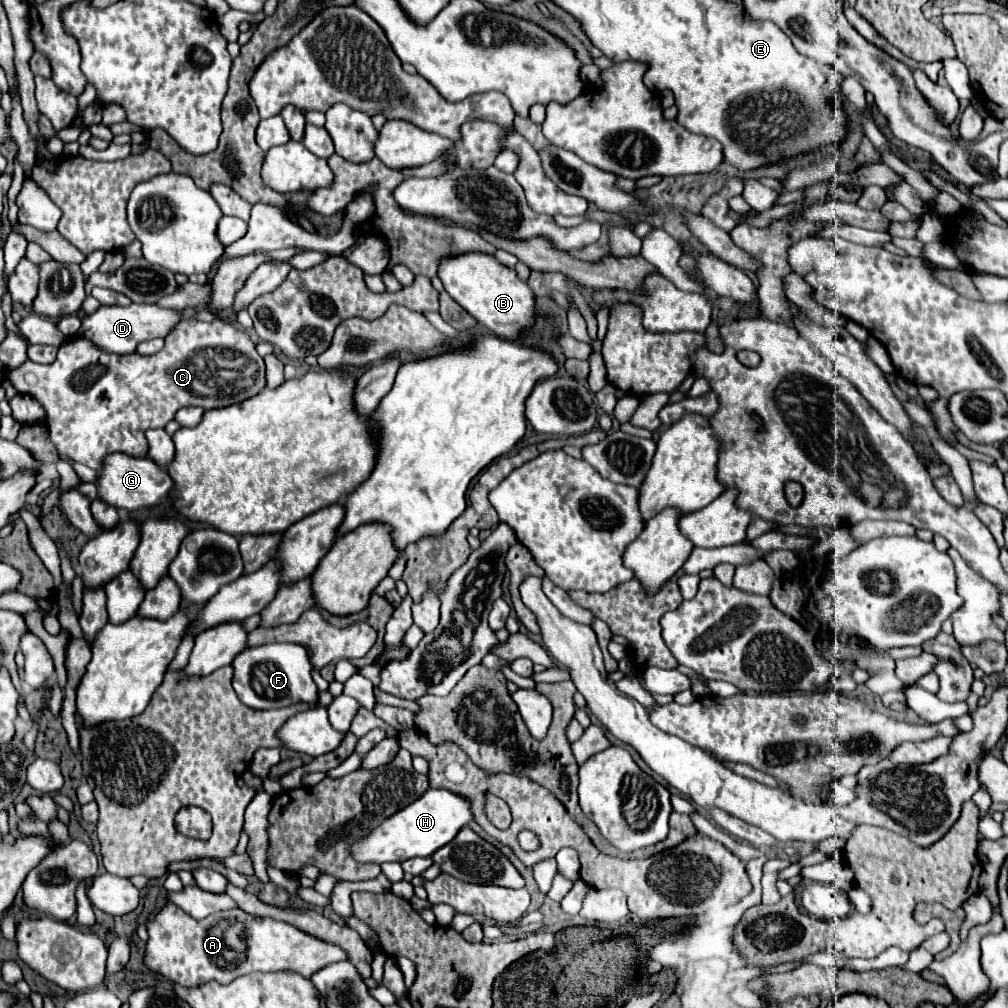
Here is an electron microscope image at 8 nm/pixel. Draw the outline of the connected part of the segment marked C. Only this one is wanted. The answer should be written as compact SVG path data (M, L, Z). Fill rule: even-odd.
M182 319L178 329L164 339L164 347L154 355L114 355L102 353L90 341L76 337L66 341L54 363L40 365L34 361L26 361L24 365L10 369L8 381L18 393L32 395L42 401L44 409L52 409L52 419L46 417L50 441L56 445L64 459L74 459L98 471L102 467L102 459L110 453L126 453L130 457L146 455L146 429L164 427L174 419L174 413L182 407L198 405L204 409L228 407L234 403L242 403L254 395L258 395L266 387L264 379L264 361L254 349L250 335L242 331L238 325L226 323L222 319L212 323Z

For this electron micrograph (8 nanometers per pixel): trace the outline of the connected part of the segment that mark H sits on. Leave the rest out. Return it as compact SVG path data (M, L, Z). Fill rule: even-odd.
M428 789L420 799L416 799L412 805L404 807L402 811L394 813L394 817L388 817L378 827L370 829L366 835L358 837L350 845L350 855L358 863L390 863L390 861L406 861L412 857L430 857L436 849L450 843L458 829L462 829L468 821L472 821L470 803L454 795L446 789Z

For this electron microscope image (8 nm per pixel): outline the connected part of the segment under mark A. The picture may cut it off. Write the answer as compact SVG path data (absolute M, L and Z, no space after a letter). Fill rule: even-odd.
M166 903L154 919L146 921L146 929L146 969L180 983L182 987L200 987L208 981L226 985L254 971L274 973L284 969L292 969L308 979L318 969L348 958L346 951L338 949L338 945L312 937L290 923L272 917L254 917L238 907L218 911L204 919L194 919L180 907Z

